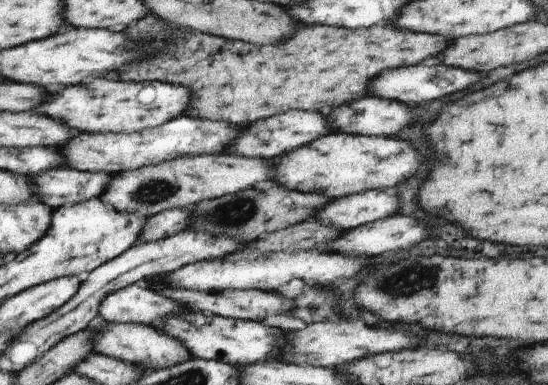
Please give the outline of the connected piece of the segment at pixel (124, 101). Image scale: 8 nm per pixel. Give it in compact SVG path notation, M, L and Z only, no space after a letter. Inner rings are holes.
M95 78L88 84L63 86L60 92L46 92L44 102L31 112L44 114L81 133L134 133L152 129L183 114L189 106L189 88L157 81L123 82L112 78Z

